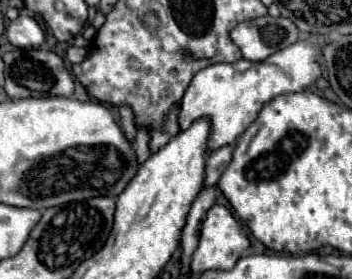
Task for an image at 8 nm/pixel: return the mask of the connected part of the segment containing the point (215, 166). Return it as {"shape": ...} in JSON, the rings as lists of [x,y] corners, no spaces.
{"shape":[[[221,147],[219,151],[211,153],[205,163],[205,187],[211,187],[219,181],[221,173],[231,161],[231,147]]]}

